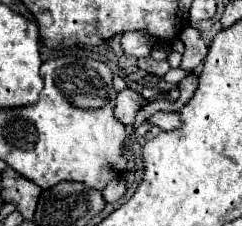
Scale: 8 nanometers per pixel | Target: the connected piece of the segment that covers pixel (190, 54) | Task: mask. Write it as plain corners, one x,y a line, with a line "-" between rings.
186,25
186,27
180,31
180,39
182,39
184,45
186,45
186,51
184,51
184,55
182,55
182,65
180,65
180,67
182,67
182,69
188,69
188,71
194,71
196,65
204,61
204,57
206,57
206,53
208,53
208,47
206,47
206,43
202,41
198,29
194,29
194,27
190,27
190,25

